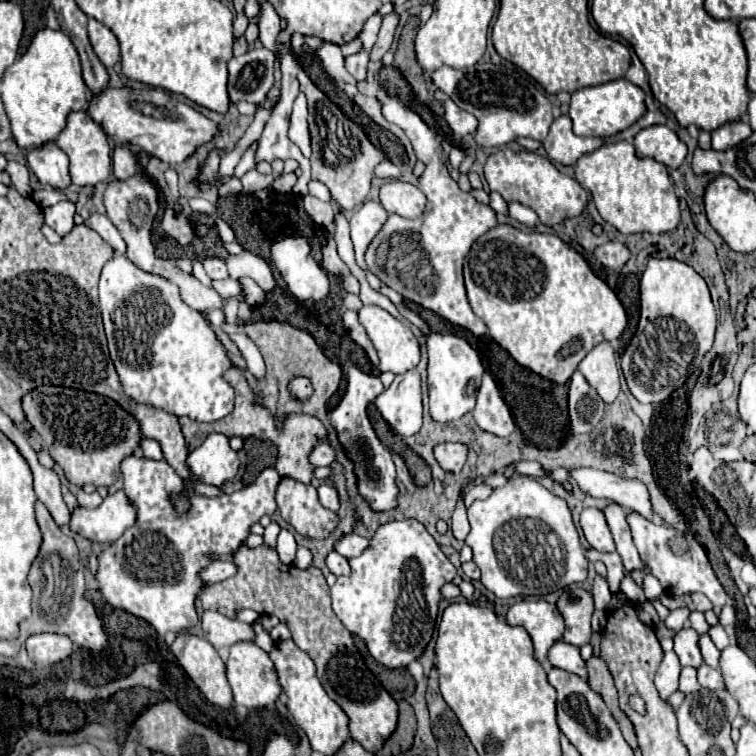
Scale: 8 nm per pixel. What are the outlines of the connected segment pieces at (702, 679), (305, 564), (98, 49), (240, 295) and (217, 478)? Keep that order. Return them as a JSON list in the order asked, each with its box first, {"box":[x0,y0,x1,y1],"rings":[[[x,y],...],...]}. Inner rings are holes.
[{"box":[697,664,725,690],"rings":[[[703,664],[699,670],[697,670],[697,676],[699,676],[699,684],[707,690],[723,690],[725,688],[725,682],[723,682],[723,676],[719,670]]]},{"box":[293,546,313,570],"rings":[[[299,546],[299,548],[297,548],[297,558],[295,558],[293,566],[305,570],[305,568],[309,568],[311,564],[313,564],[313,554],[311,554],[311,550],[305,548],[305,546]]]},{"box":[89,18,119,68],"rings":[[[89,18],[89,40],[91,40],[91,46],[97,54],[97,58],[101,60],[101,64],[105,68],[113,68],[117,62],[119,62],[119,42],[115,38],[115,34],[103,26],[101,22],[97,22],[95,18]]]},{"box":[213,278,245,302],"rings":[[[237,278],[235,280],[225,280],[225,282],[213,282],[213,288],[219,292],[223,302],[233,300],[233,298],[237,298],[239,302],[245,300],[245,288]]]},{"box":[187,434,239,486],"rings":[[[223,434],[207,436],[207,440],[189,454],[187,464],[195,480],[213,486],[225,484],[239,470],[237,452],[231,450],[229,438]]]}]

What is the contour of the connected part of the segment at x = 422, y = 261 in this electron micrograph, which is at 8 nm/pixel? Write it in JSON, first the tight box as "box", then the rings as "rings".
{"box":[365,94,497,336],"rings":[[[383,94],[381,102],[387,120],[393,120],[407,132],[417,158],[427,164],[425,172],[419,176],[419,188],[427,196],[427,208],[423,216],[415,220],[389,216],[387,226],[383,226],[367,246],[365,264],[383,284],[393,288],[407,300],[427,310],[433,310],[451,324],[467,328],[475,336],[483,336],[487,332],[487,326],[481,318],[473,314],[467,302],[463,284],[463,260],[471,250],[473,242],[481,234],[497,226],[495,212],[489,206],[479,204],[471,194],[463,192],[449,176],[442,138],[438,134],[417,114],[413,114],[413,110],[409,110],[401,100]]]}

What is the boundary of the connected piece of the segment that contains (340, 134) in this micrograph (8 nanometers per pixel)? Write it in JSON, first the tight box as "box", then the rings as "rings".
{"box":[299,74,385,208],"rings":[[[307,74],[299,76],[301,82],[301,92],[307,96],[307,106],[309,106],[309,130],[311,130],[311,178],[323,182],[337,204],[341,208],[357,208],[363,204],[369,184],[373,178],[373,170],[377,164],[385,160],[383,152],[377,150],[365,132],[351,122],[339,108],[337,104],[321,104],[321,98],[327,98]]]}

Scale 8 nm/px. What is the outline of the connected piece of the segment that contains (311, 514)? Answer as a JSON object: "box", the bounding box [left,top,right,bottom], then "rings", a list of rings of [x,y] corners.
{"box":[277,478,337,538],"rings":[[[283,478],[277,488],[277,506],[285,522],[309,538],[327,538],[337,526],[335,512],[321,506],[317,490],[293,478]]]}

